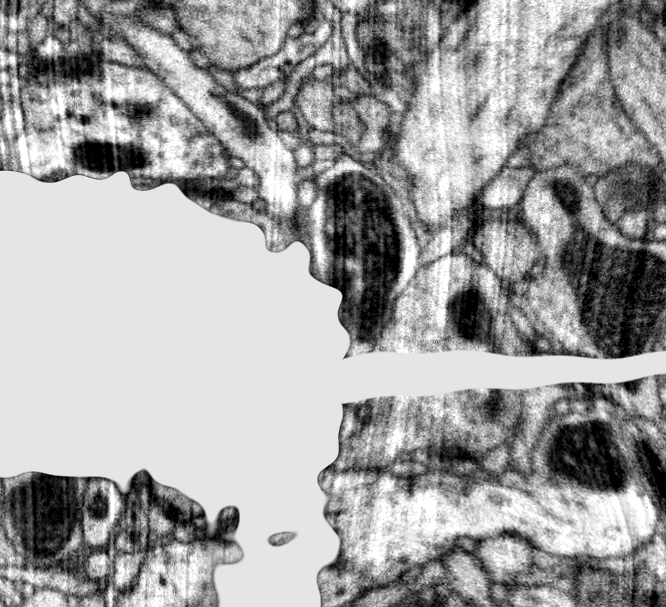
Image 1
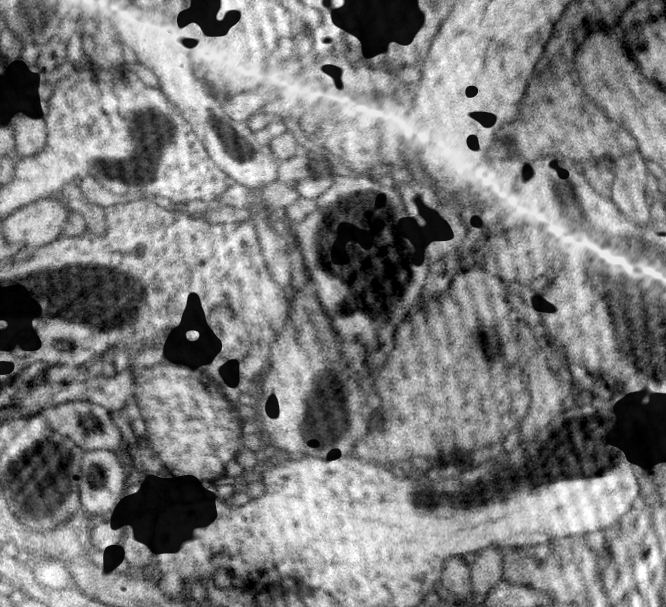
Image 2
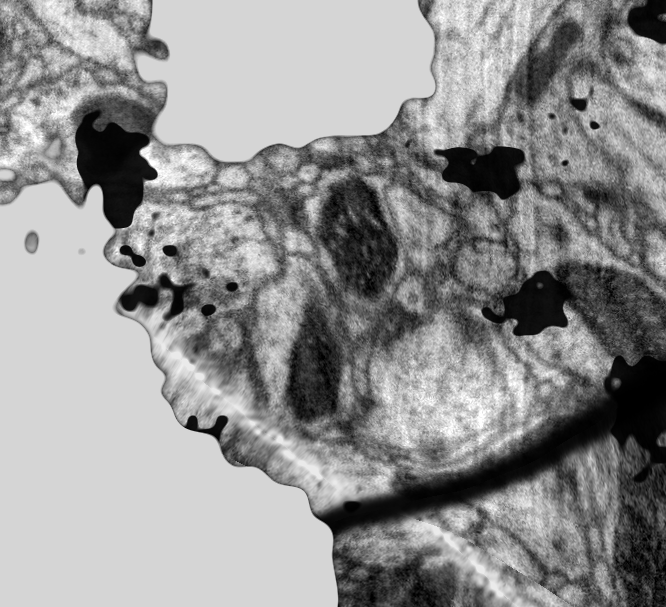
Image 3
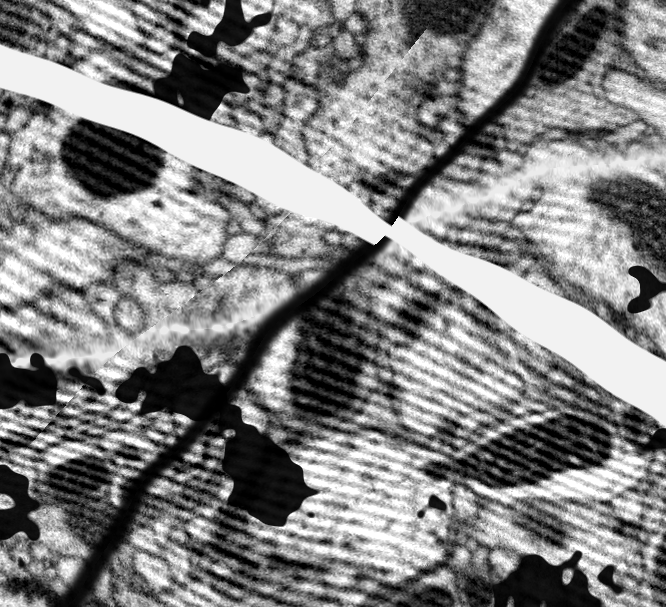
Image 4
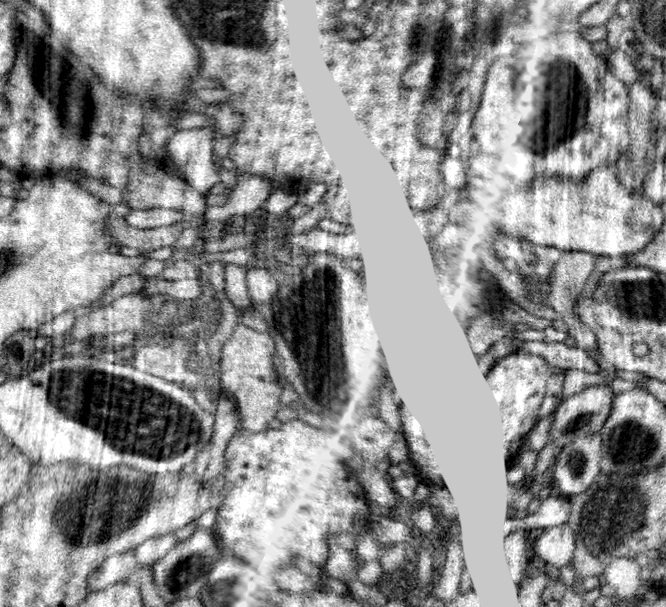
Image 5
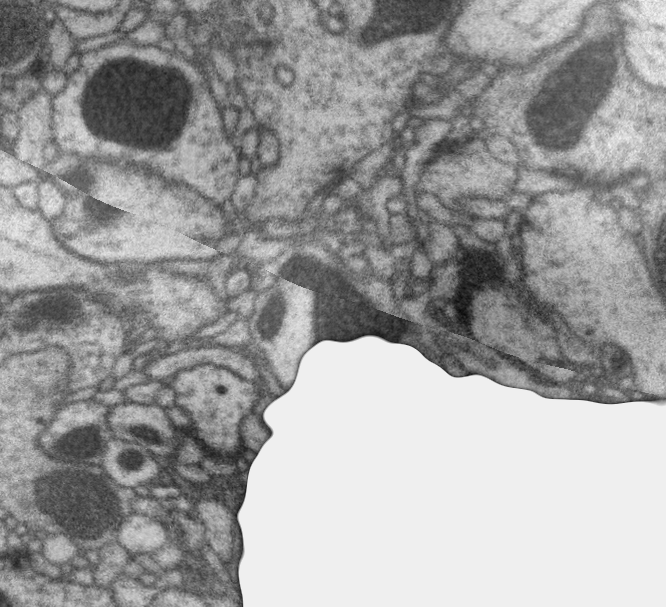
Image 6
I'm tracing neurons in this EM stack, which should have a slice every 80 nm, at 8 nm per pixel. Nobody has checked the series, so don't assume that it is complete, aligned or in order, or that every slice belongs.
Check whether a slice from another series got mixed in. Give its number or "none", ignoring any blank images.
none

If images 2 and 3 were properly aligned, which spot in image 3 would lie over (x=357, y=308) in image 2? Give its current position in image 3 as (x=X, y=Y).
(x=344, y=294)

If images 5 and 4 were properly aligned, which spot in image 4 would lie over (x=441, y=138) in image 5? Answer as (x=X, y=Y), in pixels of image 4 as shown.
(x=257, y=209)

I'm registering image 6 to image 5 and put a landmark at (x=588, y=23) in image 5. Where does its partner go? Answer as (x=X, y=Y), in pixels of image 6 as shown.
(x=86, y=36)

